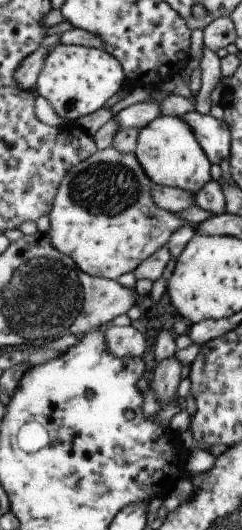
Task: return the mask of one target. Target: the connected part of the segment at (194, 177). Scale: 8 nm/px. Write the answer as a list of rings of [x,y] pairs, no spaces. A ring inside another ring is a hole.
[[[159,115],[151,120],[147,126],[138,130],[132,154],[154,185],[181,188],[195,197],[199,188],[210,180],[210,163],[182,117]]]

